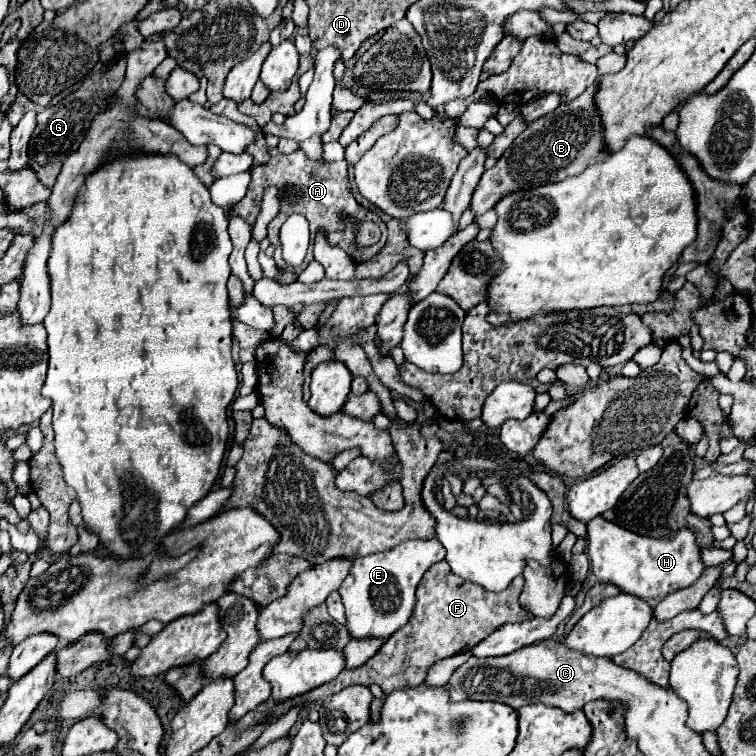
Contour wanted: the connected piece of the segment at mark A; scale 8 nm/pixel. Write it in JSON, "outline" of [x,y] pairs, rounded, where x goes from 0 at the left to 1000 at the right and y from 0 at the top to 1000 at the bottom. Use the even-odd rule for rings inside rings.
{"outline":[[[294,131],[288,134],[286,139],[278,142],[280,149],[288,149],[288,152],[296,152],[307,160],[317,160],[320,165],[331,165],[339,176],[339,187],[333,192],[328,192],[325,202],[336,208],[336,216],[331,221],[331,229],[333,229],[333,239],[331,239],[331,247],[328,247],[325,261],[307,274],[307,284],[312,287],[320,287],[323,292],[328,292],[331,298],[339,295],[339,288],[341,287],[345,266],[352,253],[352,247],[357,245],[365,245],[368,253],[370,253],[370,282],[354,295],[354,316],[357,321],[362,324],[364,332],[361,341],[370,356],[384,354],[380,348],[376,348],[372,336],[372,327],[368,323],[368,303],[373,300],[373,295],[381,290],[381,284],[386,282],[399,282],[405,290],[407,290],[410,302],[410,324],[407,327],[407,333],[405,336],[405,343],[397,353],[389,356],[389,361],[394,364],[410,345],[415,344],[414,325],[415,316],[421,308],[426,308],[429,313],[434,313],[437,321],[447,324],[450,329],[455,329],[471,348],[476,345],[484,345],[487,340],[497,337],[508,321],[511,321],[511,298],[505,295],[503,284],[497,284],[495,279],[487,279],[481,276],[479,271],[471,269],[466,253],[463,253],[463,242],[460,242],[460,226],[458,226],[458,213],[442,213],[437,218],[423,218],[423,216],[415,216],[410,213],[397,197],[384,202],[384,205],[373,205],[368,202],[368,197],[360,197],[352,192],[344,171],[339,168],[339,160],[333,160],[333,155],[325,155],[323,149],[315,147],[312,136],[310,134],[302,134],[302,131]],[[481,292],[495,292],[503,303],[505,303],[505,316],[497,321],[497,324],[489,324],[489,327],[471,327],[471,308],[476,306],[476,298]]]}

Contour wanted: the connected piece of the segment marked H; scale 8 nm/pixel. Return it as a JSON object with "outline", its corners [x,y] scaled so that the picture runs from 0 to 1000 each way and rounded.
{"outline":[[[788,684],[775,694],[778,694],[775,734],[780,737],[783,758],[794,769],[820,774],[825,784],[852,792],[873,792],[921,771],[934,753],[915,700],[899,697],[886,713],[865,713],[823,700],[796,684]]]}

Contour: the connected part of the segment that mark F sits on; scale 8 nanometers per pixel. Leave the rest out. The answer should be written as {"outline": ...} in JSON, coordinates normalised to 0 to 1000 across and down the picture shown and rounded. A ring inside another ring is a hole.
{"outline":[[[582,742],[561,758],[556,776],[550,782],[553,792],[550,792],[550,803],[548,803],[542,821],[534,829],[529,829],[519,843],[513,843],[489,874],[484,874],[481,880],[476,880],[471,885],[452,885],[452,890],[444,896],[444,901],[439,898],[437,903],[429,903],[429,906],[418,909],[415,914],[410,914],[410,917],[384,927],[384,930],[365,933],[360,938],[357,938],[357,933],[347,930],[344,935],[339,935],[328,946],[323,946],[315,956],[315,962],[317,964],[325,964],[328,959],[333,962],[336,956],[354,951],[357,946],[370,948],[389,930],[397,930],[399,925],[402,927],[423,927],[429,922],[442,919],[444,914],[452,914],[455,909],[460,909],[466,903],[479,903],[479,906],[497,903],[505,909],[505,914],[511,919],[524,914],[524,911],[553,909],[563,898],[566,882],[574,874],[595,869],[601,864],[622,861],[627,853],[632,853],[638,845],[643,845],[651,835],[656,835],[667,824],[704,819],[706,813],[698,811],[696,806],[690,806],[690,800],[685,798],[690,776],[693,776],[693,763],[688,761],[677,769],[677,774],[669,782],[651,784],[630,771],[622,771],[622,769],[614,769],[611,763],[603,763],[603,758],[598,758],[598,753],[593,753],[593,745]]]}

